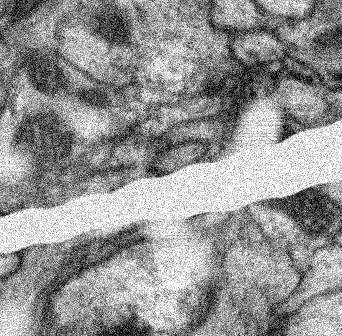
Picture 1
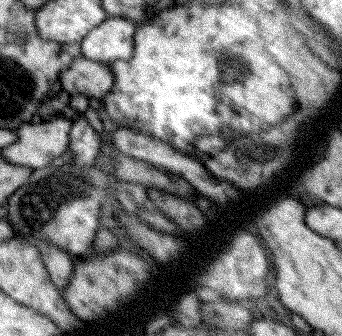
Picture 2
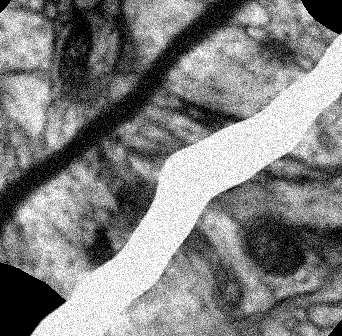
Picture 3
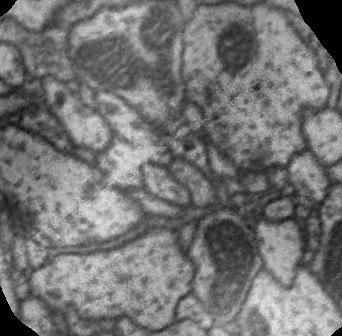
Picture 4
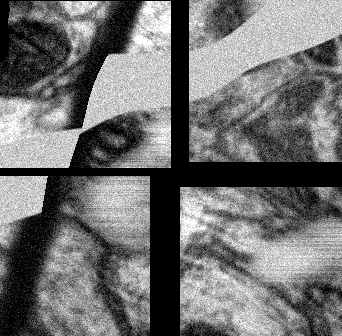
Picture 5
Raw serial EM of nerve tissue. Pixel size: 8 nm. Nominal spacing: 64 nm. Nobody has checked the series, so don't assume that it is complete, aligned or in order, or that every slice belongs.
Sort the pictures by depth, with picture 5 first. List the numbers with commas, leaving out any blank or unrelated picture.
5, 4, 1, 2, 3

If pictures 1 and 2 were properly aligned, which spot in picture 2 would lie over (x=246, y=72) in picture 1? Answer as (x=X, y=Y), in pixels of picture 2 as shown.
(x=103, y=107)

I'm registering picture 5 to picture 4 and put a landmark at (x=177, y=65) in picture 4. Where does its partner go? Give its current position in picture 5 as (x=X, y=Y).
(x=255, y=111)

